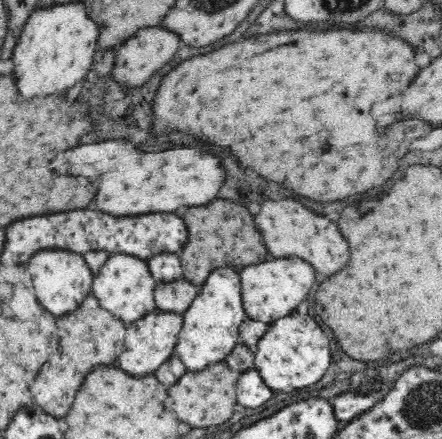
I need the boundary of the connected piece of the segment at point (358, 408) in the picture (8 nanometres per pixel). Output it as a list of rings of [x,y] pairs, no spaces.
[[[380,383],[376,391],[370,391],[368,395],[356,395],[356,393],[344,393],[332,399],[334,413],[338,421],[350,422],[354,418],[361,416],[368,411],[374,404],[378,403],[388,389],[384,389],[386,383]]]

